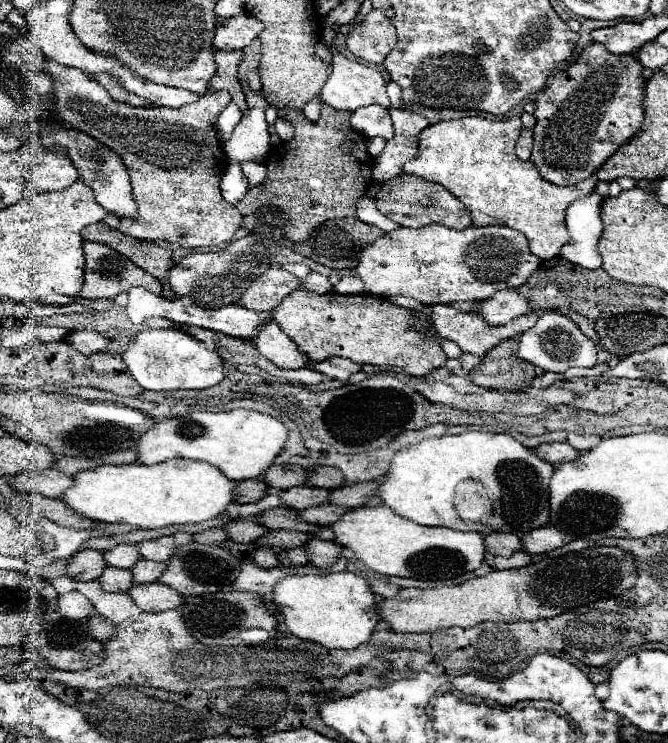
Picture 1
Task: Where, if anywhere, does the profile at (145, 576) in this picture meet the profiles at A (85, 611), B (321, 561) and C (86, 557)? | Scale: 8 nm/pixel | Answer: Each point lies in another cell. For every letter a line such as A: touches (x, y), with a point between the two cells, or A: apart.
A: apart
B: apart
C: apart

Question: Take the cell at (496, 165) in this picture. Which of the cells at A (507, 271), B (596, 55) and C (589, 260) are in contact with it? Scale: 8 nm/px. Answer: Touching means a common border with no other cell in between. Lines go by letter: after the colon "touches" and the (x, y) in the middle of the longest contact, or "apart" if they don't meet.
A: touches (517, 231)
B: touches (555, 183)
C: touches (565, 220)

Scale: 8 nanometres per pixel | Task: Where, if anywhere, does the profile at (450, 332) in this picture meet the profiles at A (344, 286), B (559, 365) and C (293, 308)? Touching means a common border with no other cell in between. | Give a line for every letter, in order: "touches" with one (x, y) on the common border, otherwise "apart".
A: apart
B: touches (531, 326)
C: touches (398, 305)

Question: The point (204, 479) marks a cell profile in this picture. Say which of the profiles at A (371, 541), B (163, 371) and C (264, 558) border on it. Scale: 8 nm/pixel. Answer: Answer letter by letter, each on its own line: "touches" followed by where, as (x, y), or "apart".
A: apart
B: apart
C: apart

